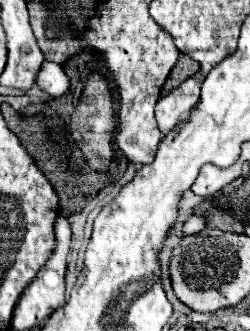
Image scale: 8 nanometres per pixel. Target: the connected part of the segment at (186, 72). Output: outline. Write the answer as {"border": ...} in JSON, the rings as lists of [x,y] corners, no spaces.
{"border":[[[181,54],[179,64],[173,68],[173,72],[169,74],[169,78],[167,78],[167,82],[165,82],[163,90],[161,90],[161,96],[167,96],[171,90],[175,90],[181,82],[185,82],[187,78],[191,78],[197,72],[199,72],[199,62],[195,62],[189,56]]]}

